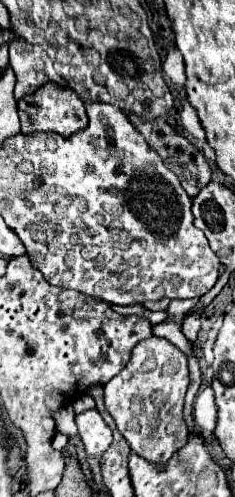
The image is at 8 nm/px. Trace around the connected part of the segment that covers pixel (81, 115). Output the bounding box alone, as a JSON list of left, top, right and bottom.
[17,84,87,136]

